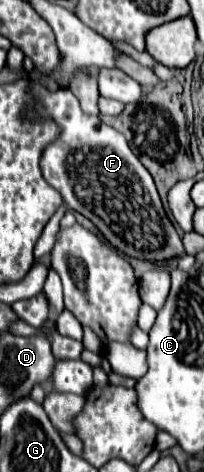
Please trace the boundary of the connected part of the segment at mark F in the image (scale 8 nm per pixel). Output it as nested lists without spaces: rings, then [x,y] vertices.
[[[33,83],[33,95],[41,99],[37,111],[61,125],[61,135],[41,157],[41,171],[65,199],[69,209],[85,215],[101,235],[127,257],[141,261],[167,261],[185,255],[181,237],[165,215],[155,181],[143,163],[133,155],[125,137],[99,117],[85,115],[69,89],[47,91]]]

